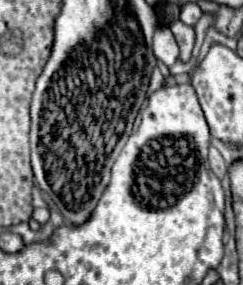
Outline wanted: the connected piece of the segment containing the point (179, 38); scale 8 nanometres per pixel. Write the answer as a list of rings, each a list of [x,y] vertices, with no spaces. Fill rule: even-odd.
[[[180,20],[170,24],[170,30],[174,32],[174,38],[180,46],[180,60],[188,62],[192,56],[192,46],[194,46],[194,26],[186,26]]]

